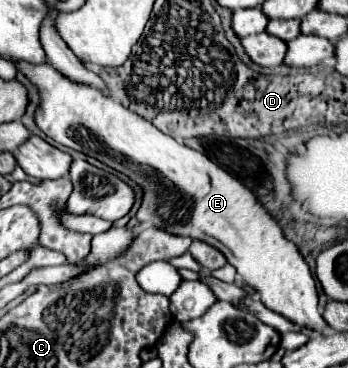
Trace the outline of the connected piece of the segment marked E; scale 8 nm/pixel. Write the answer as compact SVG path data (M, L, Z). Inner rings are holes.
M19 62L17 66L41 90L41 106L35 112L35 120L37 120L37 126L49 138L53 138L55 142L59 142L63 146L69 146L73 150L79 150L87 156L101 160L103 164L127 174L139 186L143 186L145 196L143 196L143 204L137 212L139 222L161 226L163 230L169 230L171 234L189 236L189 238L203 240L203 242L215 246L237 268L237 272L243 276L243 280L259 292L261 302L269 310L279 312L285 318L289 318L291 322L307 326L315 332L325 332L327 324L319 312L319 296L317 296L315 280L309 272L309 266L305 264L297 246L283 236L279 224L265 212L265 208L257 202L257 198L253 196L253 192L249 188L245 188L237 178L233 178L229 172L225 172L221 166L211 162L201 152L177 144L171 136L157 130L145 118L123 108L119 102L115 102L105 92L99 92L97 88L91 88L91 86L81 86L75 82L69 82L67 78L63 78L63 74L57 74L57 70L53 70L53 66L49 66L49 62L47 64Z

